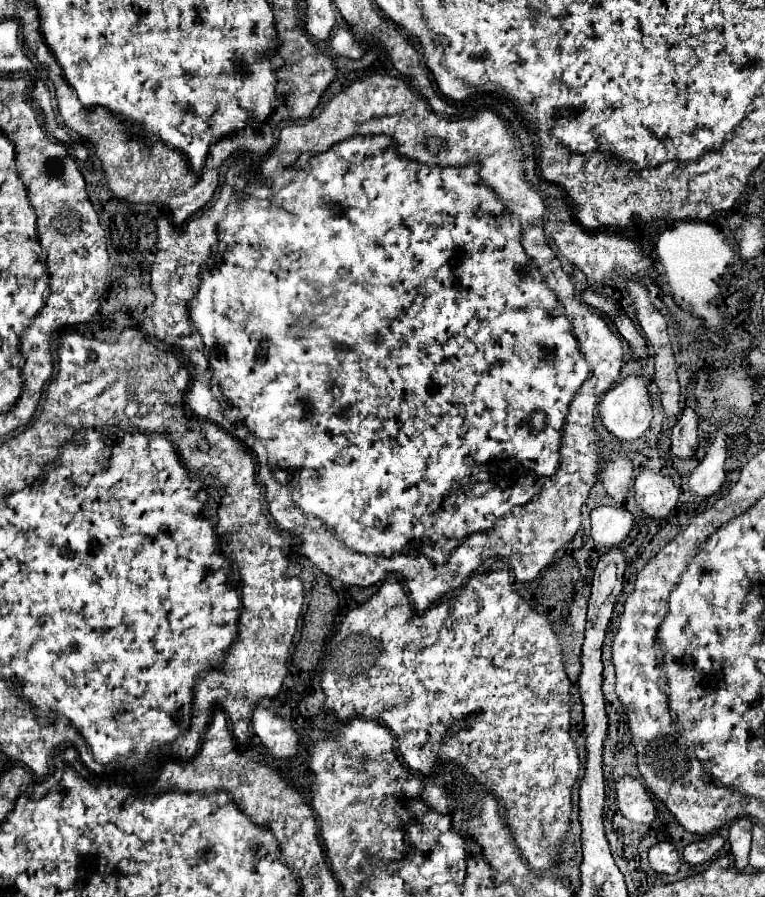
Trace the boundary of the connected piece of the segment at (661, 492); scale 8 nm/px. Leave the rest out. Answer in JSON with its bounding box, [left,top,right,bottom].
[634,469,678,517]

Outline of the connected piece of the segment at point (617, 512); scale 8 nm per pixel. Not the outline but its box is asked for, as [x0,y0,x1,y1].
[590,507,634,547]

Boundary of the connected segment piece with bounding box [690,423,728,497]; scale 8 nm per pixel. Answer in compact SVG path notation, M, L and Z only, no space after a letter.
M726 423L718 425L716 439L708 449L706 459L690 475L690 489L700 497L714 495L724 483L724 461L726 461L726 447L728 447L726 445L728 435L724 433L724 429Z

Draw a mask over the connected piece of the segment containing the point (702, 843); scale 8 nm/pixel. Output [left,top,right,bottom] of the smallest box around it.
[682,835,724,865]

